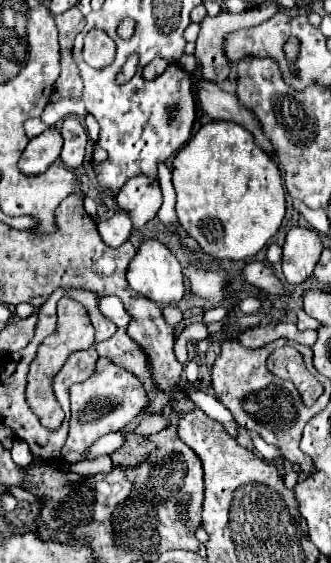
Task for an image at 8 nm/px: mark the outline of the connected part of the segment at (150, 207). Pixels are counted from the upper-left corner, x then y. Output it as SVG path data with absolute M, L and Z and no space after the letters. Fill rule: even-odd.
M144 175L132 177L118 193L116 197L118 207L124 209L134 227L144 227L150 219L156 217L160 205L162 205L162 191L160 185L152 179L146 179Z

